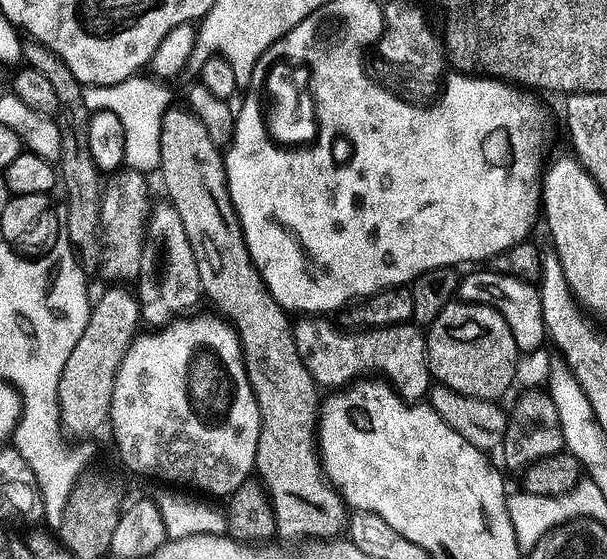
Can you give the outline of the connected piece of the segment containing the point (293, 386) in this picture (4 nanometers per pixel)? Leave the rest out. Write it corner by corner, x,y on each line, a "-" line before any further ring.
189,108
170,109
164,113
163,135
162,135
162,165
160,168
160,176
166,184
166,193
169,204
180,215
180,219
184,222
184,231
188,231
188,243
192,243
192,255
196,255
196,263
200,271
200,283
205,298
215,305
217,312
225,317
234,330
238,332
238,338
242,344
242,354
244,355
244,363
248,371
248,379
252,383
252,391
256,395
256,403
260,407
260,419
262,420
262,430
260,431
260,447
258,448
258,467
257,476
261,479
263,486
271,500
272,507
275,511
275,519
277,521
277,536
288,541
298,541
300,539
308,539
306,541
330,541
337,538
345,530
348,523
348,506
344,502
341,494
333,487
329,477
323,471
322,458
318,448
318,418
320,416
320,386
314,382
312,375
308,371
308,367
304,367
304,359
300,359
300,351
296,347
296,339
294,338
295,326
292,324
291,314
284,312
280,307
280,303
276,303
276,299
272,295
272,291
267,287
266,281
262,277
262,273
255,265
250,248
246,242
246,236
242,230
242,224
238,218
236,207
232,203
232,195
228,187
228,175
226,174
226,162
224,160
223,150
212,139
212,135
208,131
208,127
204,127
204,123

